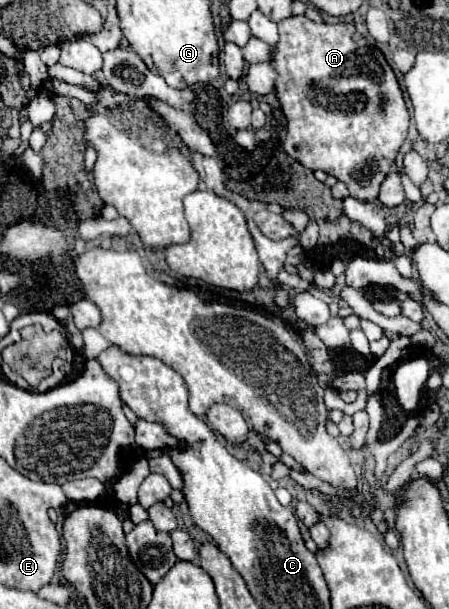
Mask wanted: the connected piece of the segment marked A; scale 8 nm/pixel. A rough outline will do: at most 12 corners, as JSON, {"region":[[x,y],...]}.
{"region":[[280,22],[286,154],[376,200],[410,124],[352,24]]}

